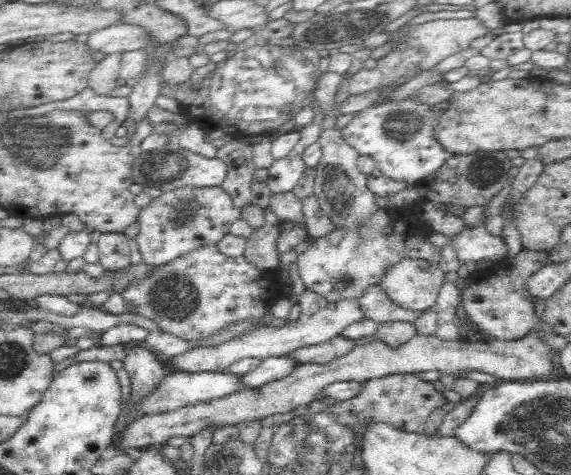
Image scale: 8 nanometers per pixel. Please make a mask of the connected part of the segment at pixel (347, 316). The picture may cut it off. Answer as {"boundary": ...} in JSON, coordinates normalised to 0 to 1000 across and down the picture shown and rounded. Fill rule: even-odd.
{"boundary":[[[534,611],[524,623],[529,634],[527,663],[517,674],[503,676],[494,688],[468,686],[447,699],[431,701],[426,709],[405,712],[396,724],[378,726],[375,733],[345,733],[327,737],[319,747],[291,752],[278,747],[280,760],[289,773],[310,777],[310,783],[349,785],[373,783],[389,785],[408,764],[422,754],[464,756],[471,752],[490,752],[503,747],[506,737],[524,731],[555,726],[576,718],[581,709],[597,705],[599,697],[616,680],[641,672],[629,636],[622,627],[599,629],[585,636],[573,636],[559,619],[545,611]],[[545,638],[557,638],[557,655],[545,653]]]}

